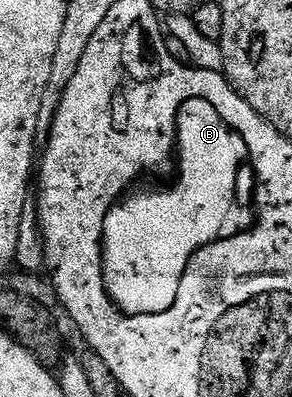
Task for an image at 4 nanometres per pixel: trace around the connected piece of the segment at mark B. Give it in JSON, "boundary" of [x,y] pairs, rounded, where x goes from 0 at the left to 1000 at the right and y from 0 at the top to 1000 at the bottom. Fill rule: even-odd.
{"boundary":[[[637,239],[637,249],[623,249],[623,259],[596,270],[596,350],[582,350],[582,390],[568,390],[568,411],[555,411],[555,421],[486,421],[486,431],[473,431],[473,441],[459,441],[459,451],[445,451],[445,461],[432,461],[432,471],[404,481],[411,516],[366,526],[363,542],[349,542],[349,582],[336,582],[336,673],[349,673],[349,723],[363,723],[377,743],[404,733],[404,783],[418,783],[432,804],[527,804],[527,793],[568,793],[568,783],[596,783],[596,773],[610,773],[610,743],[623,743],[623,713],[637,713],[637,693],[651,693],[651,673],[664,673],[664,652],[678,652],[692,632],[719,632],[719,622],[747,622],[747,612],[788,612],[788,602],[829,602],[829,592],[870,592],[870,582],[897,572],[897,559],[884,552],[897,544],[897,441],[877,441],[880,421],[884,411],[870,411],[870,370],[842,360],[842,340],[829,340],[829,330],[815,330],[815,320],[801,320],[801,310],[788,310],[788,300],[774,300],[774,290],[760,290],[760,280],[747,280],[747,270],[733,270],[733,259],[705,249],[705,239]],[[842,469],[863,476],[866,531],[842,521],[788,521],[760,552],[757,537],[733,531],[729,491],[750,481],[767,499],[801,501],[815,479]],[[606,471],[623,471],[637,489],[627,501]]]}

